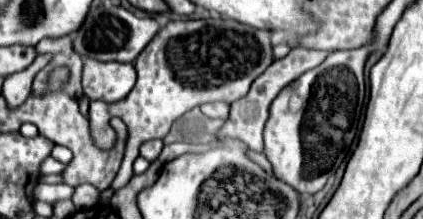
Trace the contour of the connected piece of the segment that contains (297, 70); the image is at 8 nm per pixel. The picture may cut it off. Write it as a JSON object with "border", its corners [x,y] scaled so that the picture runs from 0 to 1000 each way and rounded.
{"border":[[[697,215],[697,224],[688,224],[688,242],[678,260],[660,269],[660,279],[645,279],[631,306],[631,324],[598,370],[593,416],[574,452],[565,452],[546,479],[541,543],[532,553],[527,589],[518,598],[518,626],[560,626],[560,635],[579,644],[593,689],[622,699],[622,589],[626,589],[626,562],[631,562],[631,534],[636,534],[636,489],[641,489],[645,452],[660,434],[660,416],[669,397],[678,397],[688,370],[707,361],[721,324],[749,306],[773,251],[778,251],[773,233],[735,233],[735,224]]]}

